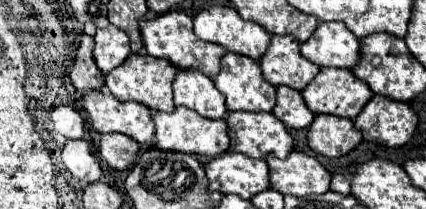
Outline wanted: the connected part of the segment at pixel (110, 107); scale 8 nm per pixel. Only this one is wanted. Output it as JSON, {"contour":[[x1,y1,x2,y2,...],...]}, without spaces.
{"contour":[[96,89,96,91,84,93,82,107,88,111,88,115,92,119,92,127,98,133,124,133,124,135,136,139,138,143,152,141,152,137,154,137,154,123,150,117,150,109,144,107,142,103,118,101,112,93,102,93,100,89]]}

